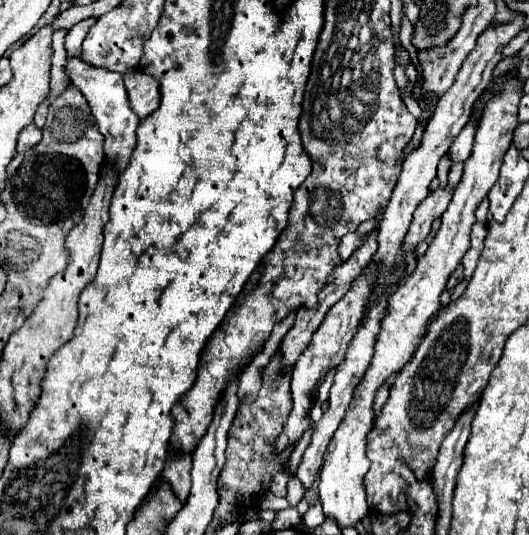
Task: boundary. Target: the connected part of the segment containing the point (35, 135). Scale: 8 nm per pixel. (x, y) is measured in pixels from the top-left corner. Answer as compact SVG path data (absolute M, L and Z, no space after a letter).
M35 124L25 126L25 128L21 130L21 134L19 134L19 140L17 140L17 152L23 154L25 150L33 148L39 140L41 140L41 130L39 130Z

